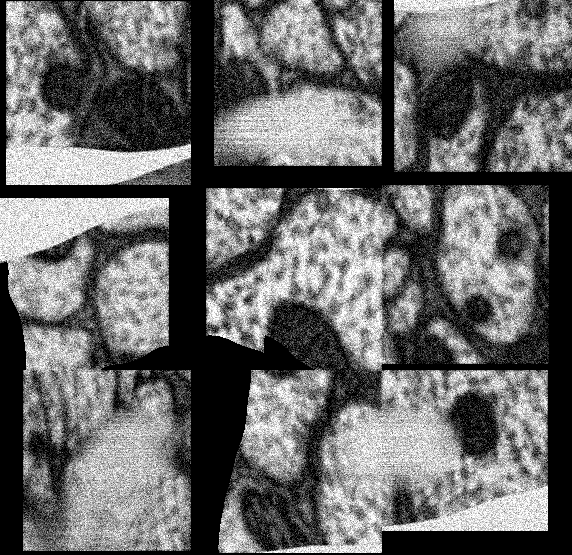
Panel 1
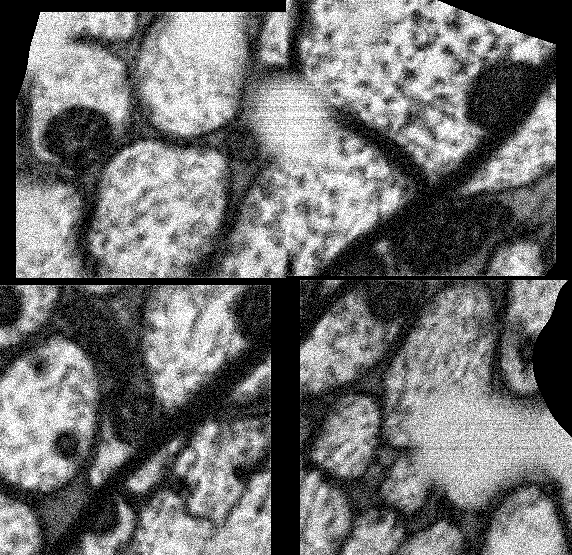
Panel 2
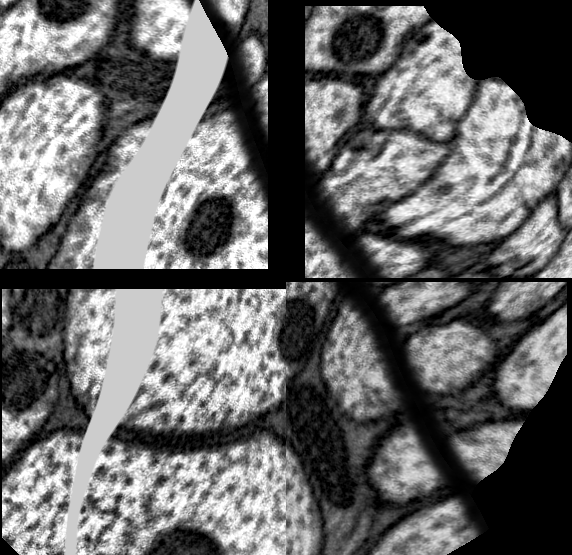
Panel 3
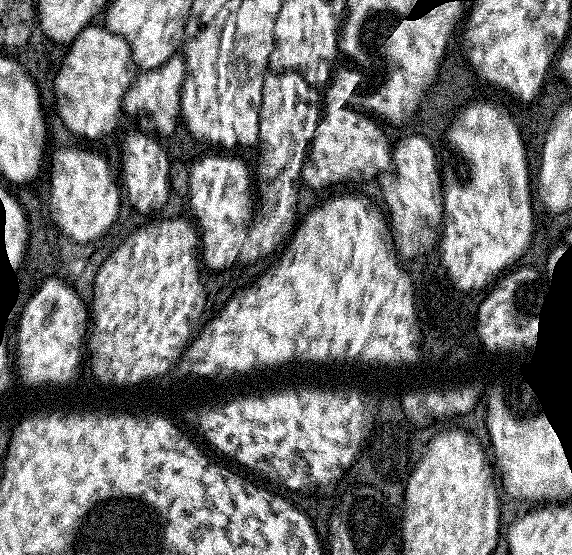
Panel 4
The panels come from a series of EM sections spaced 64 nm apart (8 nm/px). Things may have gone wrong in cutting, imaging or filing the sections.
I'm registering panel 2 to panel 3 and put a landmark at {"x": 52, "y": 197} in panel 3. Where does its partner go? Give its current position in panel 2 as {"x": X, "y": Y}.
{"x": 208, "y": 206}

